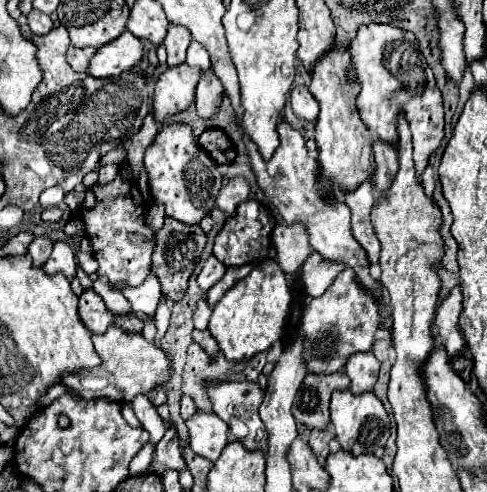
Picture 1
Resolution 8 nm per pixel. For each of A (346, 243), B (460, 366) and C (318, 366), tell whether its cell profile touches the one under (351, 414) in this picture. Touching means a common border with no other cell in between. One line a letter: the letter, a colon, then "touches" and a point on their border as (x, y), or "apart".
A: apart
B: apart
C: apart

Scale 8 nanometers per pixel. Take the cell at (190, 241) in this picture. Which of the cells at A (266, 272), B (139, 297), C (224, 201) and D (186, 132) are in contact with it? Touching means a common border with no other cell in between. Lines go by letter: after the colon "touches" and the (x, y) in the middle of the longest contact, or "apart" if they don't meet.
A: apart
B: touches (159, 282)
C: apart
D: touches (181, 221)

